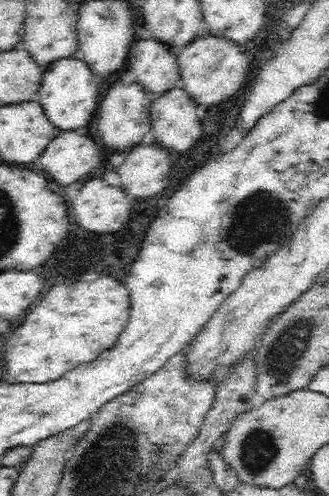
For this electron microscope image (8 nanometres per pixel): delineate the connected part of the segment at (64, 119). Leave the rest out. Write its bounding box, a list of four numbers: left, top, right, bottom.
[36,55,99,128]

